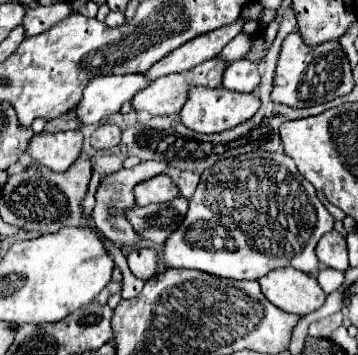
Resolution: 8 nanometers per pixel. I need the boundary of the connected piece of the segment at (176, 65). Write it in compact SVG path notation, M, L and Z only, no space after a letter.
M238 19L224 29L214 29L212 33L204 33L204 37L196 37L196 41L188 41L188 45L180 45L176 53L168 53L168 57L156 61L156 65L152 65L152 69L148 69L144 77L148 77L148 81L154 81L162 75L182 73L198 63L214 59L222 51L222 47L242 31L242 25L244 21Z

